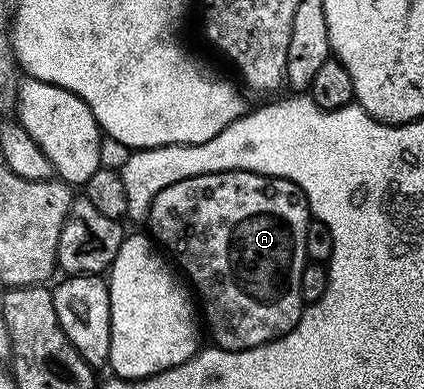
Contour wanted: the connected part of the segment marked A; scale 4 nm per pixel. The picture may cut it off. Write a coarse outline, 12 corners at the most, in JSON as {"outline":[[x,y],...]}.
{"outline":[[255,171],[160,189],[144,223],[213,346],[300,321],[311,218]]}

